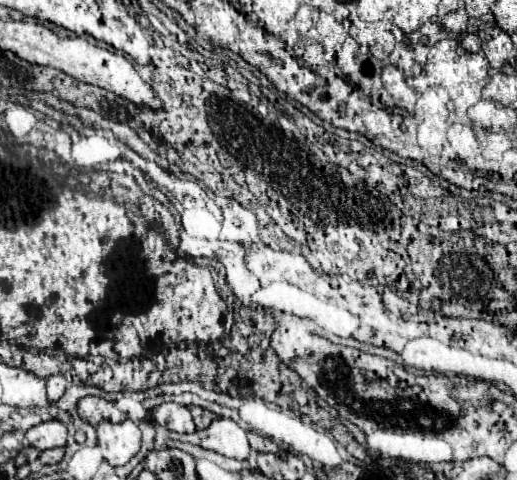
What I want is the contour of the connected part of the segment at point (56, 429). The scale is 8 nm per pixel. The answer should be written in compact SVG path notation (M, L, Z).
M49 419L31 427L25 437L39 451L63 447L67 441L67 427L59 419Z

